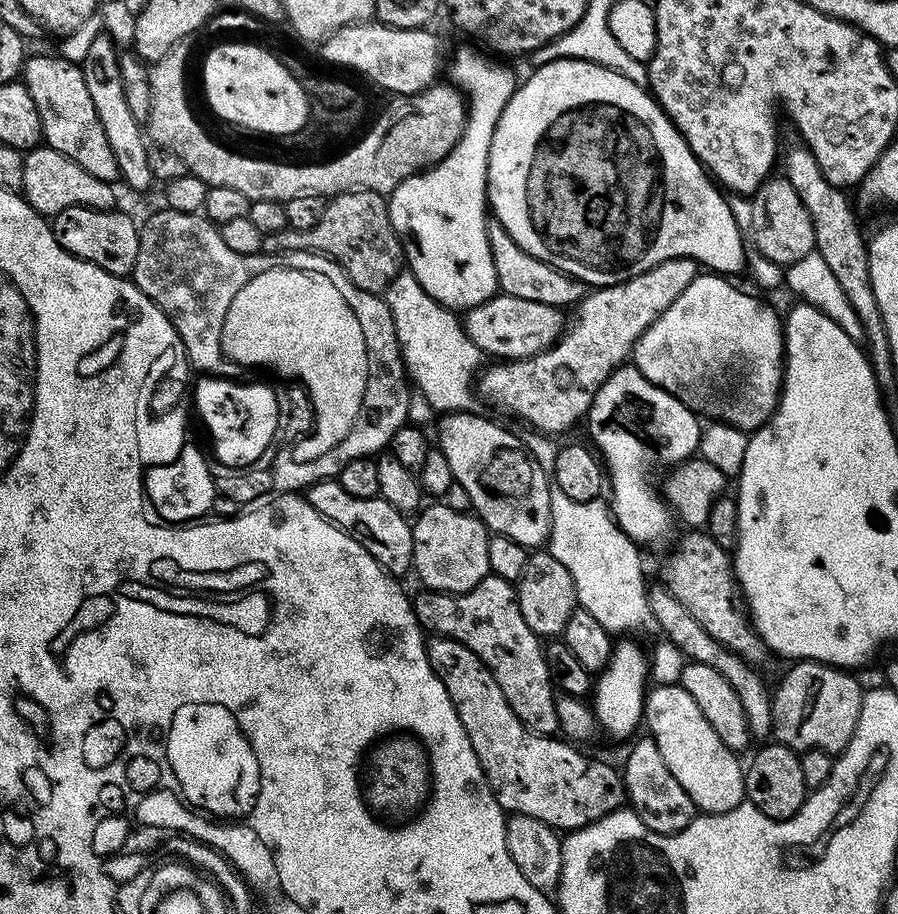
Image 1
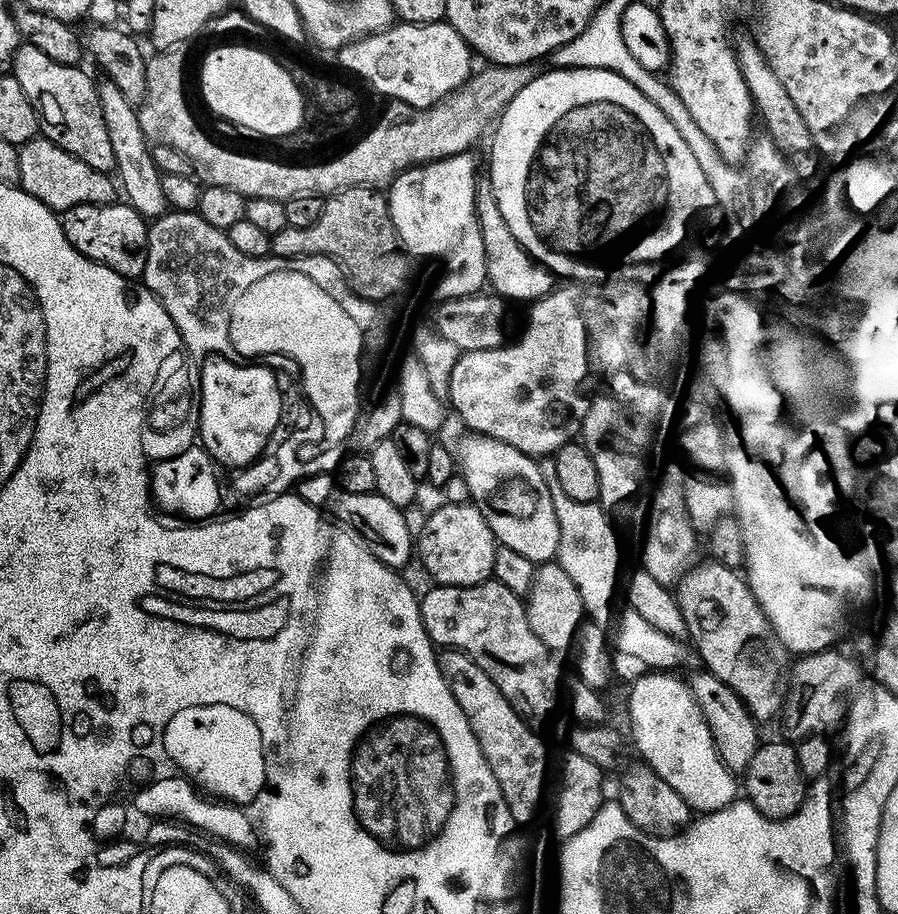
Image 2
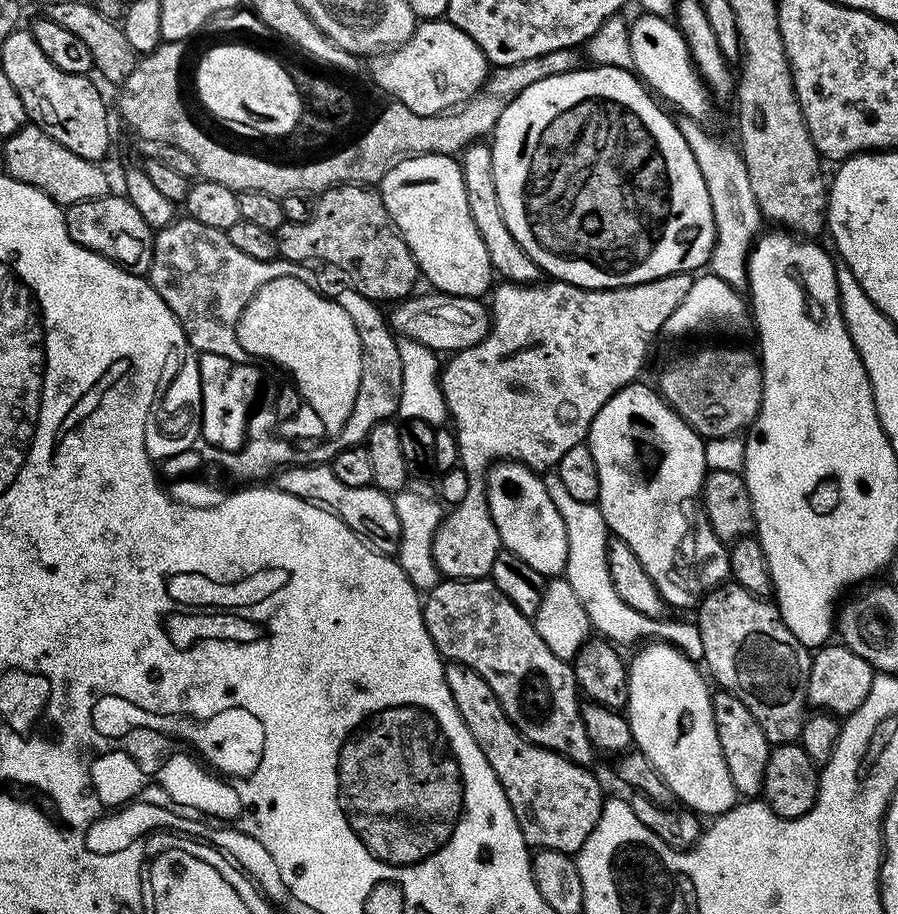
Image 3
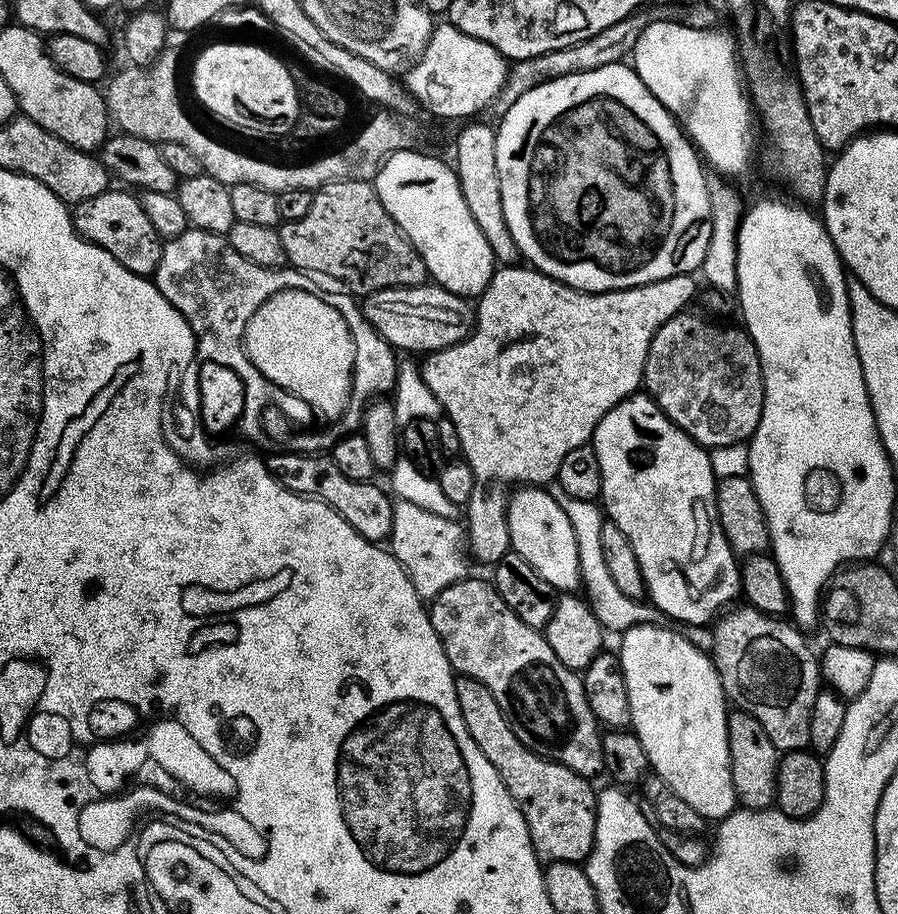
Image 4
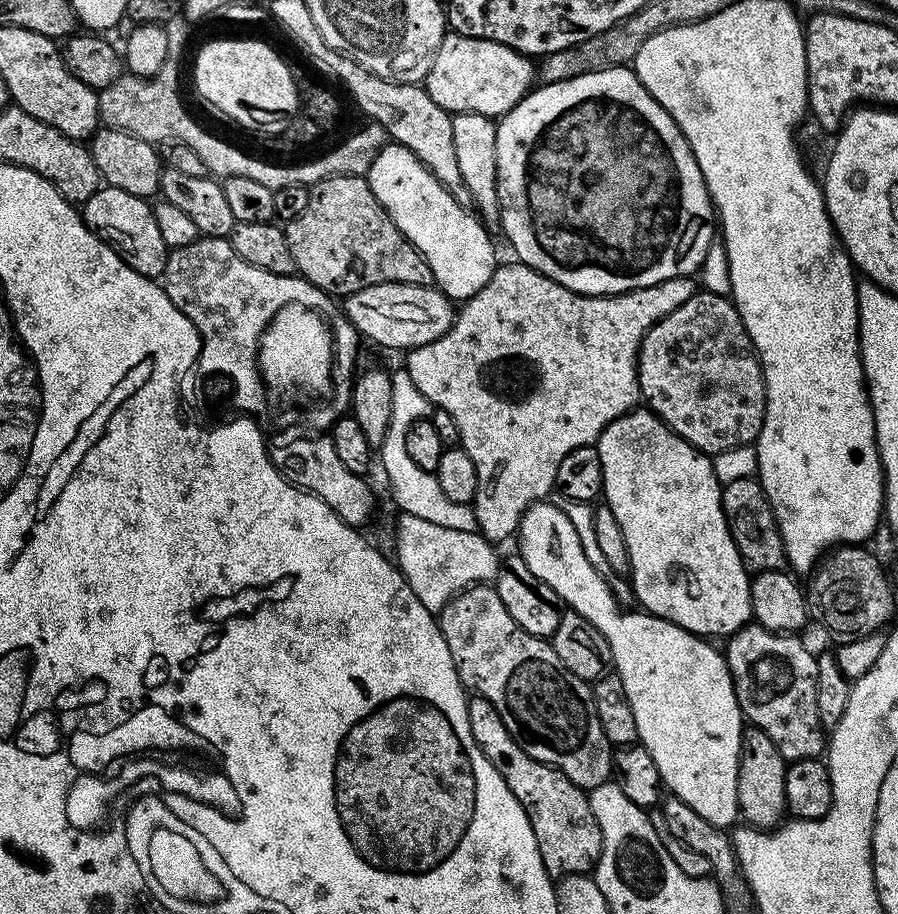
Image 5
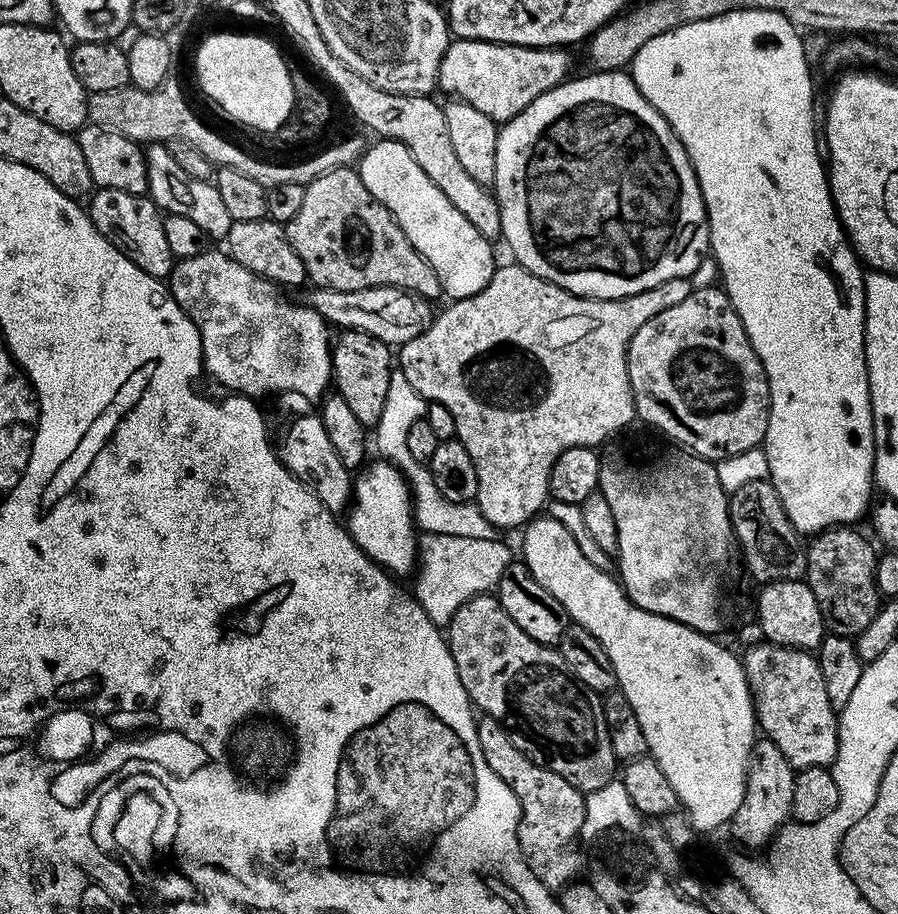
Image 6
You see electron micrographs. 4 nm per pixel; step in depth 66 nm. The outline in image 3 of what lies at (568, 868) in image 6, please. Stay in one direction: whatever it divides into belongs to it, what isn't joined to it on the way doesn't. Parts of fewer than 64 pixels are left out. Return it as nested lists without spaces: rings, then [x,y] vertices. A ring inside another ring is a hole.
[[[445,663],[444,677],[446,686],[450,686],[454,706],[458,706],[458,714],[462,714],[462,722],[466,722],[474,742],[478,742],[478,750],[482,750],[482,754],[486,754],[486,762],[490,762],[490,770],[494,770],[498,782],[504,788],[506,798],[514,810],[516,820],[524,835],[524,841],[528,844],[529,849],[548,849],[569,854],[579,852],[586,842],[586,838],[590,838],[590,834],[602,814],[606,799],[606,793],[600,789],[599,778],[591,772],[593,769],[567,760],[562,752],[552,752],[549,748],[530,743],[517,730],[512,719],[504,713],[494,690],[490,690],[490,686],[486,686],[486,678],[482,678],[482,674],[470,670],[470,666]]]

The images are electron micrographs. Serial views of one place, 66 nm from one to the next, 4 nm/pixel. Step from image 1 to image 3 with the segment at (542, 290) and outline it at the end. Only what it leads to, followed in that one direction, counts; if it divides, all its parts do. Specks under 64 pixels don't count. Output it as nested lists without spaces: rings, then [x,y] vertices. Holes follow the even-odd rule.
[[[477,142],[468,145],[458,156],[462,178],[466,186],[466,202],[470,206],[470,218],[482,234],[482,243],[486,245],[486,254],[490,254],[492,271],[501,281],[513,284],[534,284],[541,279],[540,267],[522,250],[522,246],[510,234],[506,218],[502,218],[502,206],[498,206],[498,186],[494,186],[494,158],[487,143]]]

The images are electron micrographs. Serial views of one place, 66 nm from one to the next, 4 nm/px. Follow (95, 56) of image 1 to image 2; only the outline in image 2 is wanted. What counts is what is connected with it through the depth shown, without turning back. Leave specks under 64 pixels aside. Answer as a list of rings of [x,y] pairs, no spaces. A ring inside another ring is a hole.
[[[111,82],[101,83],[99,89],[102,118],[106,118],[106,134],[110,134],[110,146],[114,150],[114,176],[123,199],[142,217],[163,216],[169,206],[166,194],[162,194],[162,173],[154,166],[150,141],[142,134],[139,111],[126,102],[122,91]]]

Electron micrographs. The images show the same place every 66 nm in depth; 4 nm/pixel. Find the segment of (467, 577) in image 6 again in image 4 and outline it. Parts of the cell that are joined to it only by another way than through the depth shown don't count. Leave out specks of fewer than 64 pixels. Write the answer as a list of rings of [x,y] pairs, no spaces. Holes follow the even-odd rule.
[[[392,500],[390,551],[425,602],[431,602],[446,590],[446,586],[454,586],[454,582],[469,575],[470,549],[466,543],[465,525],[459,519],[438,518],[438,514],[430,514],[430,510],[414,506],[414,502]]]

